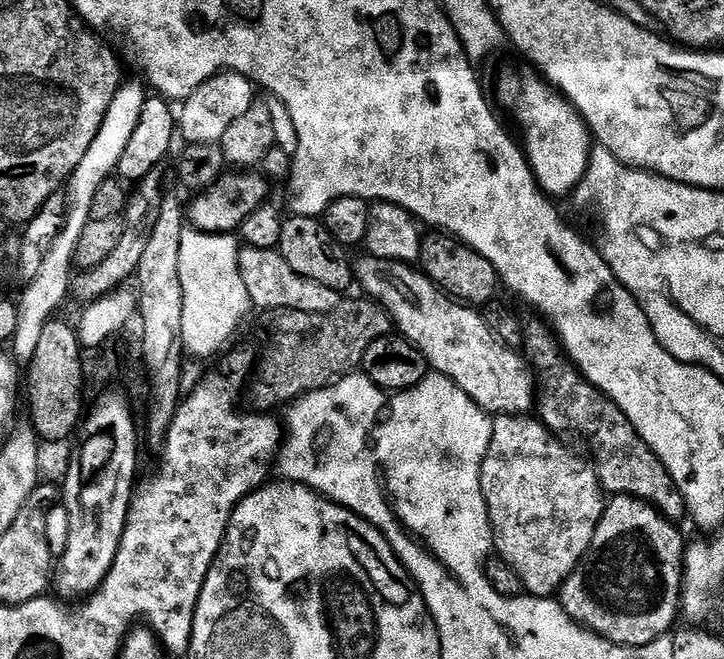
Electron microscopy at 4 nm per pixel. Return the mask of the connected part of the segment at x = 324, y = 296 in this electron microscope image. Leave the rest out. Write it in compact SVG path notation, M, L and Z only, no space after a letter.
M251 246L241 249L240 269L255 301L275 310L302 309L307 313L330 313L339 311L344 304L343 293L336 288L322 286L317 280L306 279L295 271L287 257L277 249L262 250Z

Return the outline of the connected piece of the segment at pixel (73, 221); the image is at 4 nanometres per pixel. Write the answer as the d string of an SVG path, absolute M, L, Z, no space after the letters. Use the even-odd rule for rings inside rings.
M127 81L123 83L121 89L113 98L112 104L107 111L105 120L84 154L84 158L72 170L71 178L68 184L72 196L70 206L64 214L64 223L62 234L57 238L54 248L46 256L44 264L40 267L40 272L32 281L27 283L28 287L24 292L24 302L20 313L20 327L26 332L35 333L41 330L51 318L58 306L69 297L71 291L71 280L74 275L72 262L75 263L77 249L82 238L83 231L92 219L92 208L94 198L98 190L104 185L105 181L111 179L111 176L119 169L126 147L138 128L138 121L142 116L142 110L145 108L145 102L148 99L148 93L138 82ZM54 312L54 313L53 313Z

